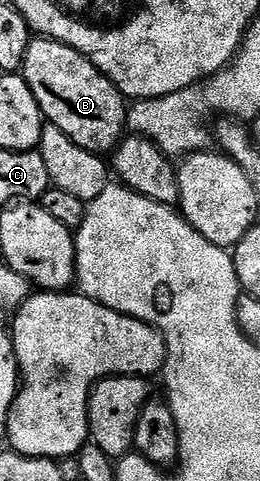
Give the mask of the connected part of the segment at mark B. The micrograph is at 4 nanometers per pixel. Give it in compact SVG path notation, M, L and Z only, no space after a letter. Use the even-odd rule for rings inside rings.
M37 36L26 51L22 76L30 91L34 91L47 124L57 125L78 147L108 155L120 144L128 124L126 98L106 74L74 47Z

